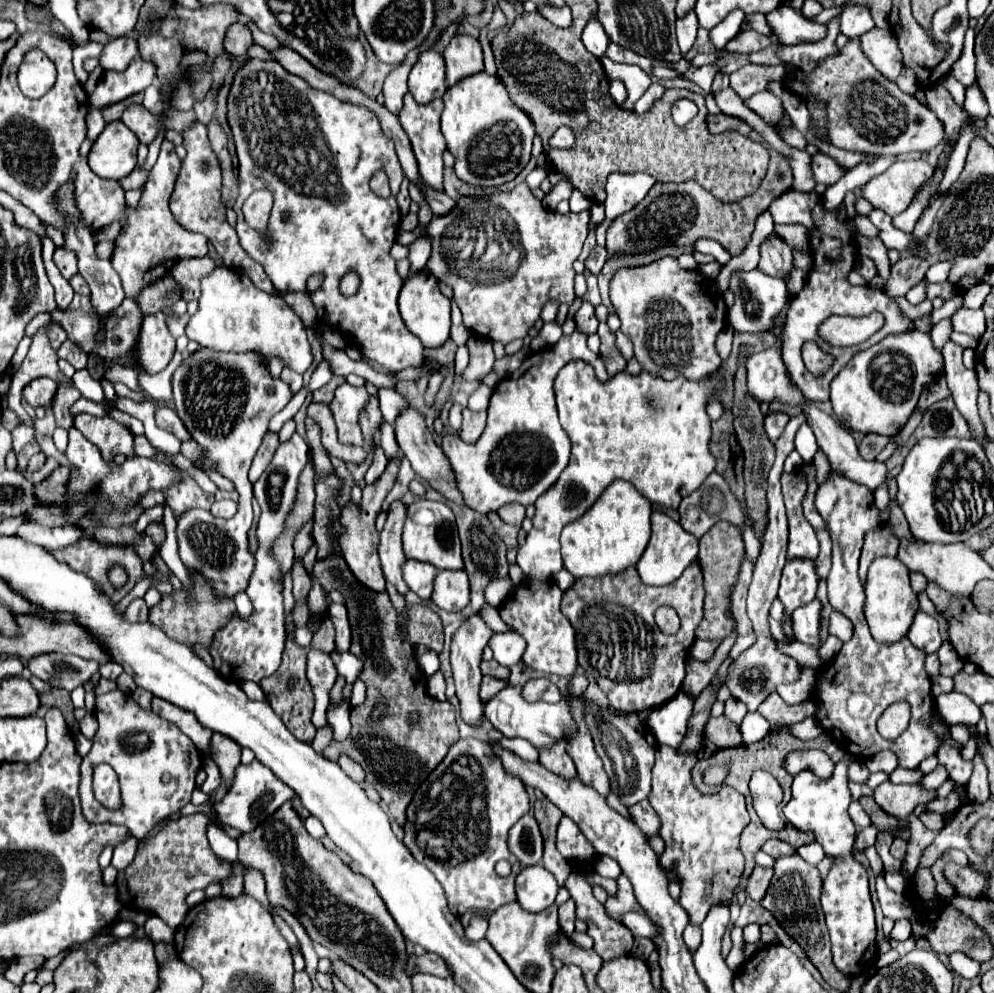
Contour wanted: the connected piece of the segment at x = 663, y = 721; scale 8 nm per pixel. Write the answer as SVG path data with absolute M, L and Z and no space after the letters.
M677 693L677 697L669 699L665 705L653 709L647 725L653 729L661 745L677 747L683 741L687 723L693 715L693 701L695 699L687 697L685 693Z

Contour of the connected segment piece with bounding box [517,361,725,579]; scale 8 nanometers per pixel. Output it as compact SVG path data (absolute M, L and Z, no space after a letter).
M571 361L565 365L555 379L555 395L559 421L571 441L571 461L557 483L553 483L549 491L545 491L545 495L535 501L533 529L517 553L517 565L523 569L523 573L531 579L549 579L563 569L559 551L561 529L567 523L577 521L615 479L631 481L647 499L671 509L677 509L683 497L701 487L705 477L715 469L715 459L709 453L711 419L707 415L707 401L717 397L717 391L723 387L725 379L719 373L707 375L701 381L689 381L685 377L665 381L647 371L641 371L641 375L629 375L621 371L609 381L601 383L595 377L591 365L585 365L583 361Z

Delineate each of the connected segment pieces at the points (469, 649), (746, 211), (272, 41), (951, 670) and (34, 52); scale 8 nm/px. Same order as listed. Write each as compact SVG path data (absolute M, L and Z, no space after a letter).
M475 613L457 629L457 633L453 637L453 643L451 643L451 667L453 667L457 697L459 697L459 713L461 713L461 719L471 727L481 727L483 715L485 715L483 701L479 697L479 685L481 685L479 663L481 663L481 651L487 645L491 635L493 635L493 631Z
M769 147L769 153L771 153L769 171L763 183L759 185L759 189L735 203L719 201L695 181L655 183L651 191L647 193L647 197L635 209L627 211L625 215L619 215L611 223L611 227L607 229L607 251L609 253L621 253L621 251L637 253L637 251L647 251L647 249L665 247L665 245L693 247L697 239L709 237L709 239L719 241L723 249L729 251L733 257L737 253L743 253L745 245L751 241L757 215L763 209L767 209L773 199L781 197L793 185L793 171L791 171L789 159L773 147Z
M240 16L240 21L248 25L256 44L269 51L274 51L275 49L283 47L275 37L259 30L259 28L250 19L247 20Z
M945 641L941 645L937 655L939 655L939 661L941 661L941 675L953 677L955 673L959 673L963 669L963 659L955 653L955 649L953 649L953 645L949 641Z
M31 49L17 73L19 89L29 99L39 99L51 89L56 81L56 68L54 63L41 53L41 49Z

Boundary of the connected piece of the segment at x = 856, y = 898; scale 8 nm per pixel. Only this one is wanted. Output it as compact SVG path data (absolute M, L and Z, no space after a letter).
M845 755L837 765L831 779L819 779L813 771L801 771L793 779L793 795L791 801L783 807L785 817L801 831L809 831L815 835L817 843L823 845L825 853L833 857L833 865L829 875L823 881L821 905L825 911L827 927L833 943L833 963L835 967L849 975L857 977L867 973L873 961L873 947L876 941L875 912L869 891L869 879L865 867L853 857L855 843L855 825L847 813L851 803L851 791L847 787L847 763L851 761Z

